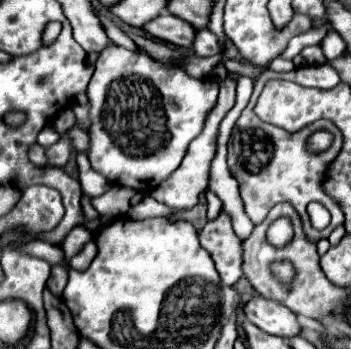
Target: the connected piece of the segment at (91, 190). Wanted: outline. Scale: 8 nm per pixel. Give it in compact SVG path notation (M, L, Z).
M78 154L78 168L80 168L80 184L82 184L82 190L90 196L90 198L96 198L96 196L102 196L104 192L110 190L110 182L92 170L90 166L90 160L86 158L86 154Z

